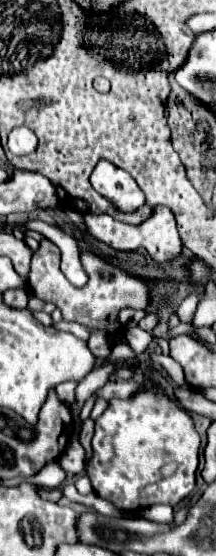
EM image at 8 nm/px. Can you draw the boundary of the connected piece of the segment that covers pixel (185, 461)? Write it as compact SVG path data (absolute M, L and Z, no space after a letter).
M141 392L131 400L111 400L109 408L95 420L91 450L93 454L87 462L87 476L91 480L91 486L97 496L113 502L121 510L139 512L153 504L175 506L195 488L195 472L199 462L199 434L195 432L189 414L163 394Z

